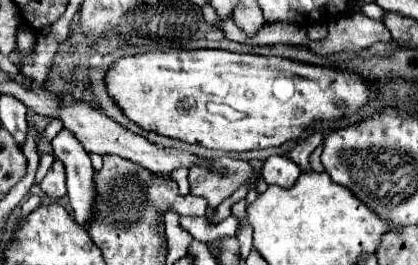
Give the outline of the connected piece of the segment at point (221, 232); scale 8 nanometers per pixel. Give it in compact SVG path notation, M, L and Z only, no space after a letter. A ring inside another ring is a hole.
M228 216L224 222L220 222L218 226L214 226L214 230L216 230L216 238L220 238L220 236L234 236L236 230L240 230L240 226L242 226L242 222L240 222L238 218Z

